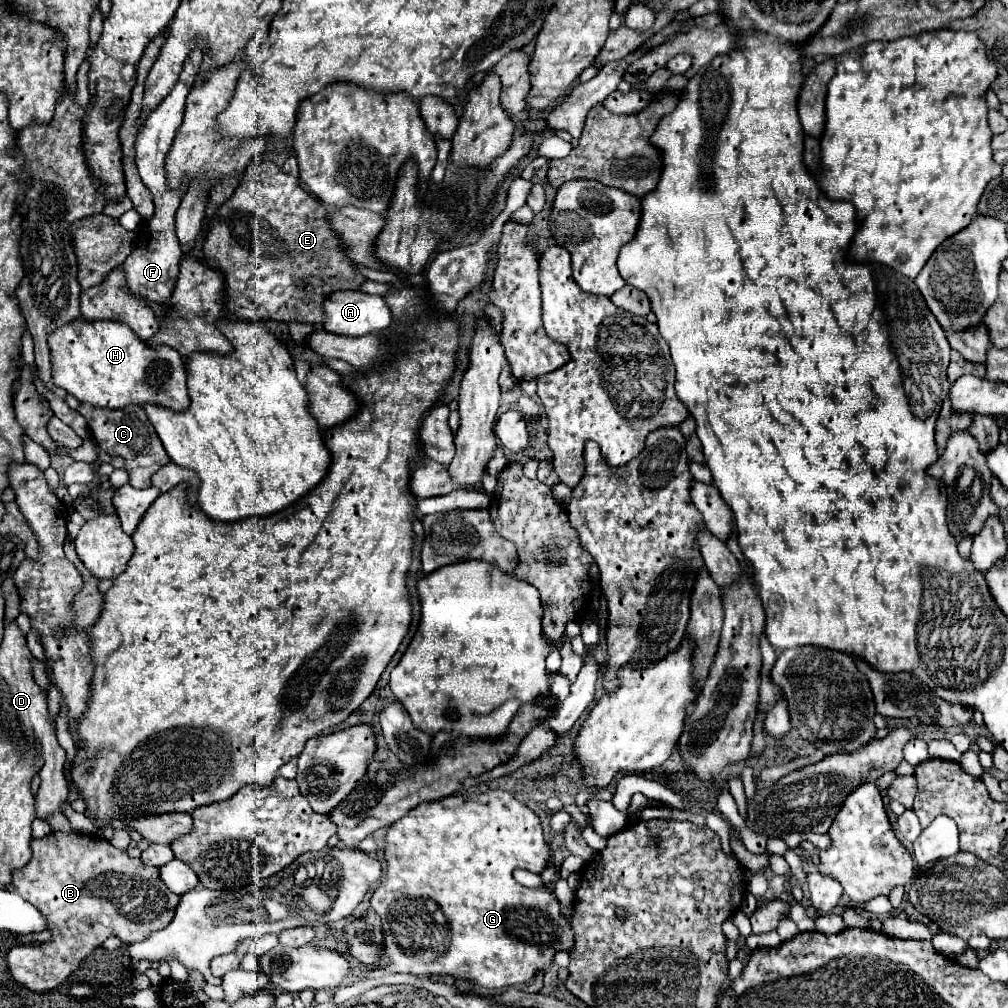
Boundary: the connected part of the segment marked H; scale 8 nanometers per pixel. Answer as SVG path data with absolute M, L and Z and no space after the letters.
M79 320L73 328L61 328L49 336L53 352L53 382L81 404L95 408L121 410L127 406L163 406L173 412L189 408L187 368L173 348L149 348L133 336L133 330L111 320L85 324Z

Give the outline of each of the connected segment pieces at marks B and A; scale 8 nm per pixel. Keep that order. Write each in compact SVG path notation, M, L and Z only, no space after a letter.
M51 832L45 838L33 838L31 850L31 862L13 872L9 890L49 916L53 942L16 944L9 950L7 962L13 978L33 992L63 984L79 962L109 936L131 944L143 940L149 932L165 928L175 916L181 896L163 884L159 868L145 866L141 858L129 858L107 840L75 832Z
M345 290L333 294L325 302L323 328L341 336L377 334L389 328L393 312L383 296Z

